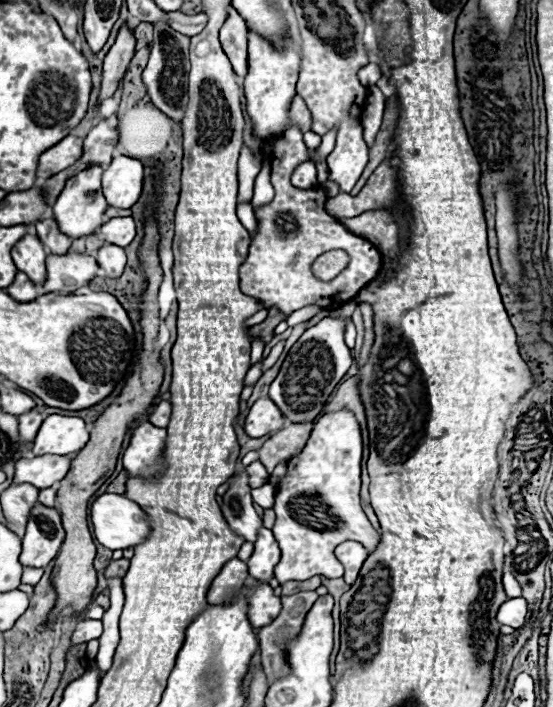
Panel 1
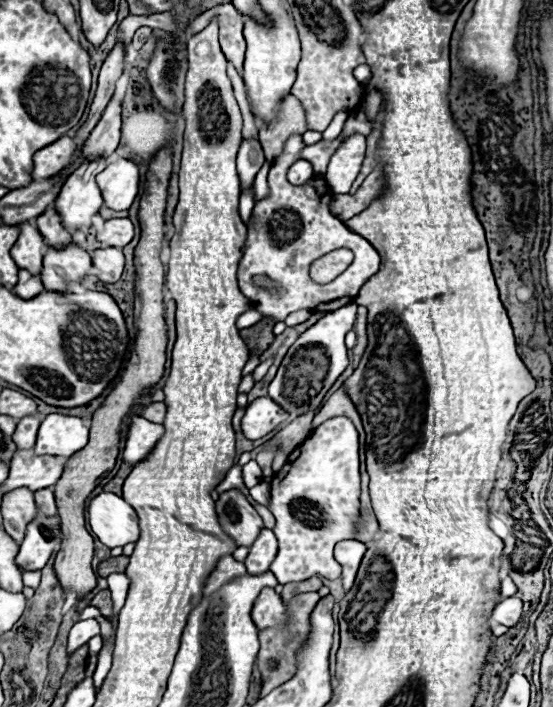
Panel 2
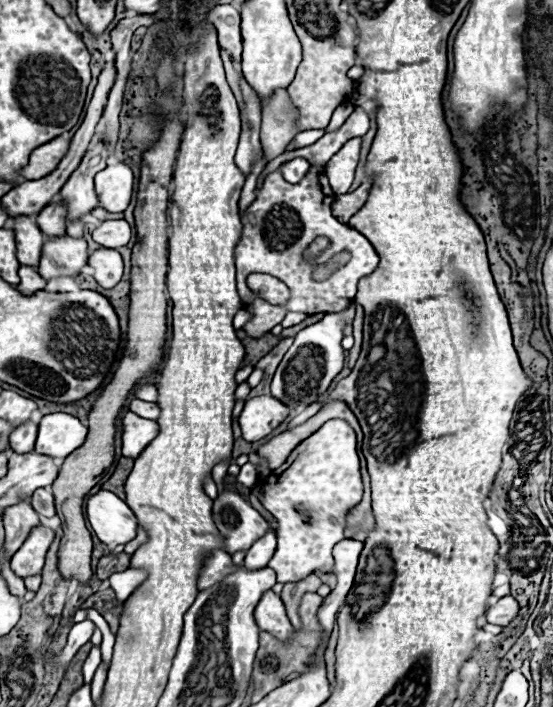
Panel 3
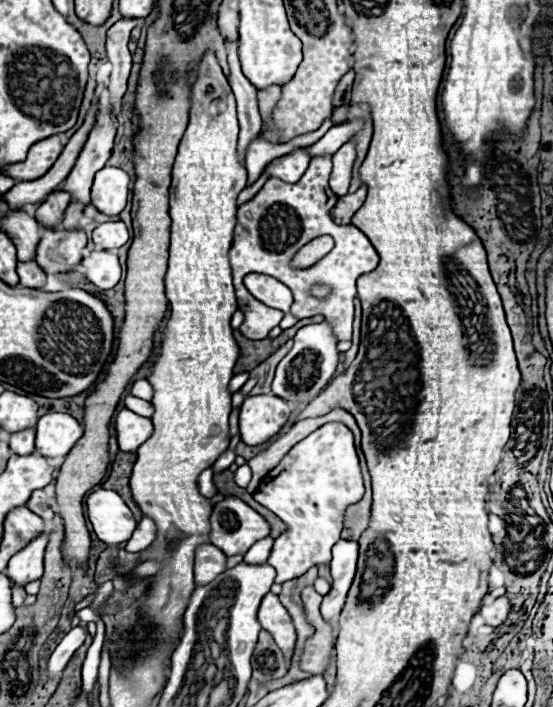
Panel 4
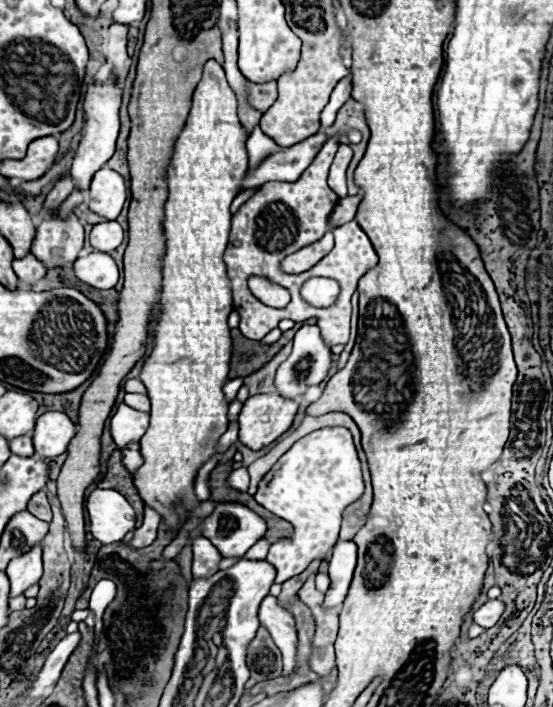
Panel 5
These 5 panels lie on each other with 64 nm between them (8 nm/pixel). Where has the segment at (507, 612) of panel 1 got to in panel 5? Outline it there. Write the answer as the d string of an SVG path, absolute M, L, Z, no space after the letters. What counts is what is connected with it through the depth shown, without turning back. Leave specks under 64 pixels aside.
M488 600L478 610L472 612L472 620L482 628L492 628L504 612L504 604L500 600Z

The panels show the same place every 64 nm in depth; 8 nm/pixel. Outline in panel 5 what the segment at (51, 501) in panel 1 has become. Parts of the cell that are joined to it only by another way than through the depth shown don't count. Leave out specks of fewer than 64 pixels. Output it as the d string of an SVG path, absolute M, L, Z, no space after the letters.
M36 492L36 496L28 502L28 510L44 522L52 520L52 510L50 510L50 504L48 504L48 498L44 492Z

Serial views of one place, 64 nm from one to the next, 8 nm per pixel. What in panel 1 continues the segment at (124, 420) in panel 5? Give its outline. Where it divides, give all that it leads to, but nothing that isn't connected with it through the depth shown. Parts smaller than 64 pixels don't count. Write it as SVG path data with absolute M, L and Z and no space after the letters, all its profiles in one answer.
M138 422L132 430L132 438L128 448L124 450L122 462L130 476L142 474L146 478L154 478L162 472L162 448L166 440L166 430L158 428L150 422Z

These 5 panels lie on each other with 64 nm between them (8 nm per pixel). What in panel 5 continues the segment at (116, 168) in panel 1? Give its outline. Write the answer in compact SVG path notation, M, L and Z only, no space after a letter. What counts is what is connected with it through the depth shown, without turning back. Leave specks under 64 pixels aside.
M100 168L94 174L90 188L84 196L84 202L94 214L100 214L108 220L116 220L126 202L126 182L118 172L110 168Z

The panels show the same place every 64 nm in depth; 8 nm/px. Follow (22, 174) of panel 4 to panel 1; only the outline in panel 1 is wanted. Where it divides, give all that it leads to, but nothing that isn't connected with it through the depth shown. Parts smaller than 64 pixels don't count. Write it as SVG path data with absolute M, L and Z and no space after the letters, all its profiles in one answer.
M66 136L58 144L42 152L38 158L38 170L36 170L38 184L46 182L50 176L72 166L82 156L80 152L82 152L82 140L76 136Z

